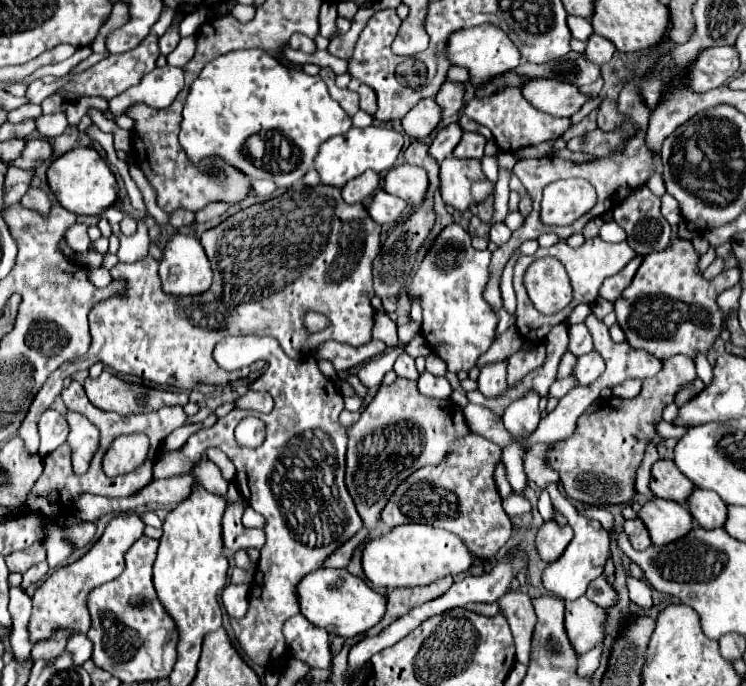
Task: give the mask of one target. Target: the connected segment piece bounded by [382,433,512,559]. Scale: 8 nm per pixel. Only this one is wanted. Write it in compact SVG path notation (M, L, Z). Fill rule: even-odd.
M464 435L450 445L440 465L428 465L412 473L398 485L392 499L382 511L382 521L392 529L404 523L424 523L448 529L458 535L478 559L492 559L506 545L512 533L512 523L502 509L502 499L494 483L494 469L502 449L482 435ZM408 489L408 505L406 505Z

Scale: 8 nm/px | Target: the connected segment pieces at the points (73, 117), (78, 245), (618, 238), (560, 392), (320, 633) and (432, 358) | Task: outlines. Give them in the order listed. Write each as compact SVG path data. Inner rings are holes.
M82 97L80 101L70 101L68 107L66 107L68 123L76 125L86 115L88 109L92 109L92 107L102 111L102 109L108 107L108 99L102 99L102 97Z
M74 223L74 227L70 227L64 235L68 247L74 251L74 253L84 253L88 247L90 247L90 239L86 235L86 225L82 223Z
M604 223L602 225L602 229L600 229L600 237L604 239L604 241L608 241L608 243L622 243L622 241L626 241L626 233L624 233L624 229L618 225L618 223Z
M572 376L556 379L556 381L550 386L548 397L560 399L576 386L577 382Z
M298 613L284 623L284 637L290 657L304 661L310 667L330 669L332 653L328 643L328 633Z
M430 353L430 355L426 357L426 371L430 371L432 375L442 377L442 375L446 373L446 363L442 363L442 359L438 359L438 355Z

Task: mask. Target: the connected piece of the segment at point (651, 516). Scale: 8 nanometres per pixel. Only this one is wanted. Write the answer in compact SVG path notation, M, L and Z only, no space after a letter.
M652 499L640 509L638 517L648 527L654 545L674 543L694 529L694 517L690 515L688 507L676 501Z

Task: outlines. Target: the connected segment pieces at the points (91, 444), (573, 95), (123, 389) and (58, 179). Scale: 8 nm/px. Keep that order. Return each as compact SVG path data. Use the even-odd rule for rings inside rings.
M68 411L66 413L70 433L66 443L72 451L72 471L76 475L84 475L90 467L90 459L98 449L98 427L94 427L84 415Z
M532 79L522 85L522 93L536 109L554 117L572 117L586 101L590 101L578 87L554 79Z
M102 371L100 377L96 377L96 379L88 377L84 381L84 389L86 389L86 395L88 395L92 405L96 405L102 411L114 411L114 413L120 413L120 415L148 413L148 411L158 411L160 407L166 407L166 405L186 405L188 403L188 395L186 393L160 391L160 389L144 387L140 383L130 383L130 381L124 381L124 379L116 377L110 371Z
M74 147L66 155L58 157L48 169L48 183L62 207L76 215L102 215L116 203L116 177L92 147Z

